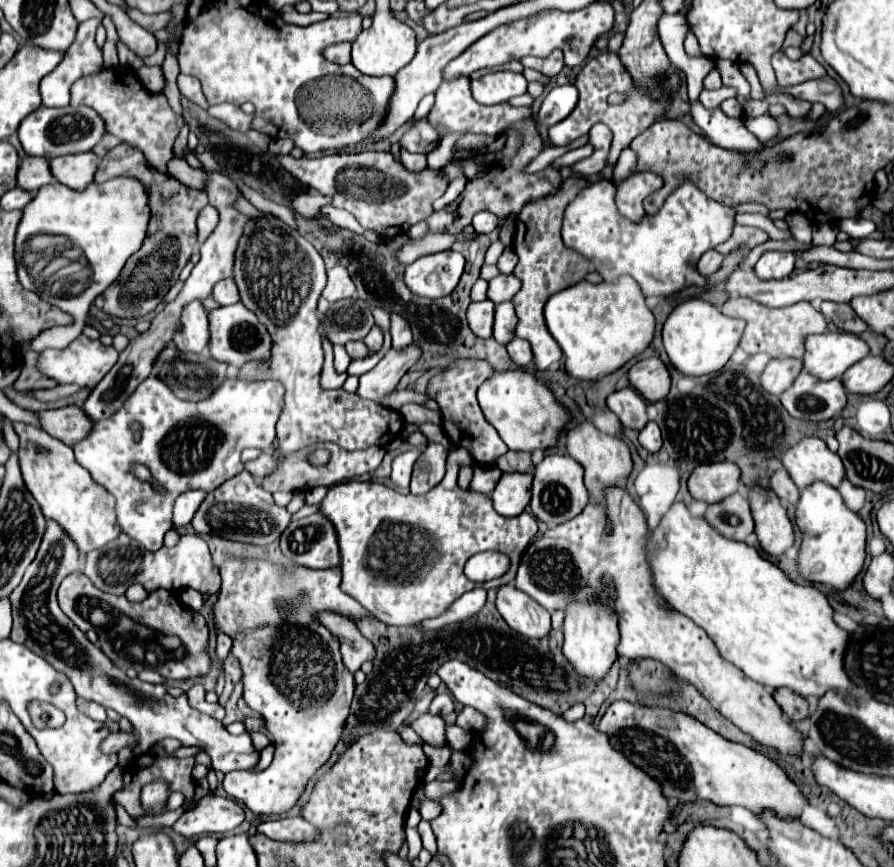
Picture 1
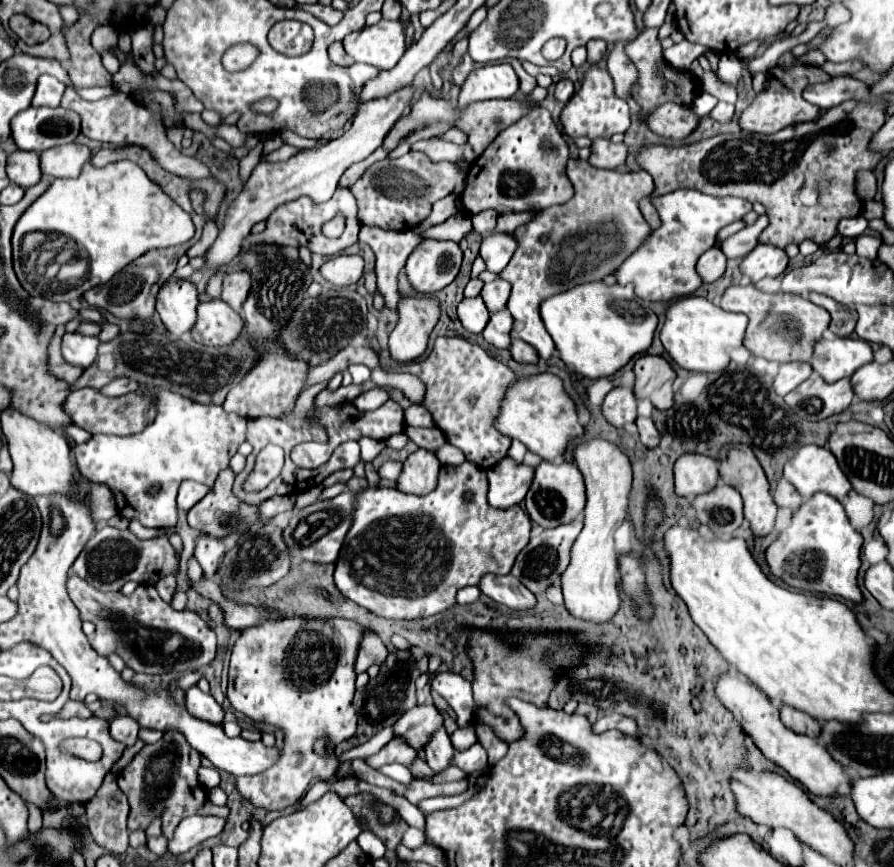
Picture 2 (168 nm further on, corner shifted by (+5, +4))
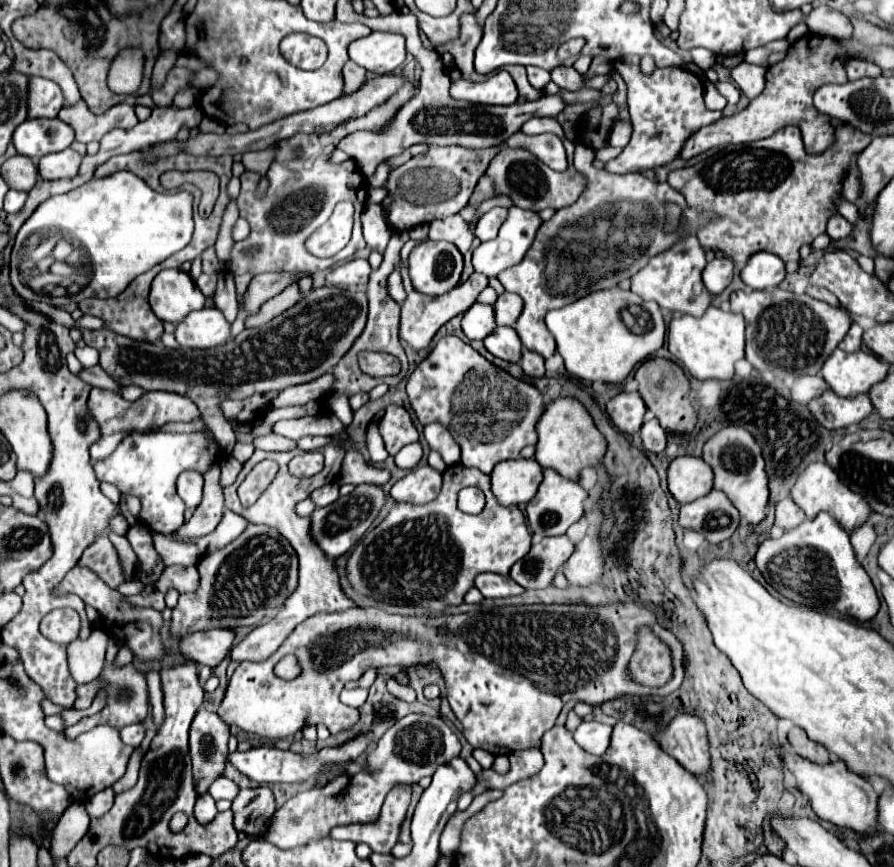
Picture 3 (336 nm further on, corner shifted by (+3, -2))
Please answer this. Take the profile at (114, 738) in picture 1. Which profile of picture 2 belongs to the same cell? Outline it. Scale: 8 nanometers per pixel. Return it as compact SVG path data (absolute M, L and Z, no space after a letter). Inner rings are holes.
M119 716L111 722L111 736L113 740L125 744L125 746L133 746L135 744L135 720L131 720L129 716Z

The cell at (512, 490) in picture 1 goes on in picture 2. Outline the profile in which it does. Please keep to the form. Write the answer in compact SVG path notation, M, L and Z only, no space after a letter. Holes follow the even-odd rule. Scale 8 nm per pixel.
M509 456L503 458L497 466L487 470L489 494L487 500L493 508L511 508L519 504L533 480L533 468L525 464L515 464Z

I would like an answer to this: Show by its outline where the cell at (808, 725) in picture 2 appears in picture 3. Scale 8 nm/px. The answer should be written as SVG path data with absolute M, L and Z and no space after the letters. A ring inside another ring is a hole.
M791 728L791 732L789 732L789 742L791 742L793 750L795 750L801 758L807 758L809 762L819 762L819 764L829 762L829 752L827 752L827 748L821 746L821 744L817 744L817 742L813 742L813 740L809 740L807 734L805 734L805 730L801 730L801 728Z

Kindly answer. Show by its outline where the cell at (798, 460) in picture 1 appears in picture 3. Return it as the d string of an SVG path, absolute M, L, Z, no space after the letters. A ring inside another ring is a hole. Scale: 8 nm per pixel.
M813 462L811 466L807 466L807 470L799 476L797 484L793 486L791 498L801 506L801 510L807 514L809 520L815 518L815 514L819 512L829 512L847 532L853 532L857 526L865 524L869 516L873 514L873 510L867 506L867 502L859 494L851 492L847 486L841 484L839 476L827 462Z

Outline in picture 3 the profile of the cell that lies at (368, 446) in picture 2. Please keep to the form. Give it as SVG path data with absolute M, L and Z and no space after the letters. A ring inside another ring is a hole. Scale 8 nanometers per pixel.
M373 422L369 426L369 432L367 432L367 450L369 450L369 456L371 456L371 462L383 462L389 454L385 450L385 444L383 444L383 438L379 434L379 428L377 428L377 422Z

